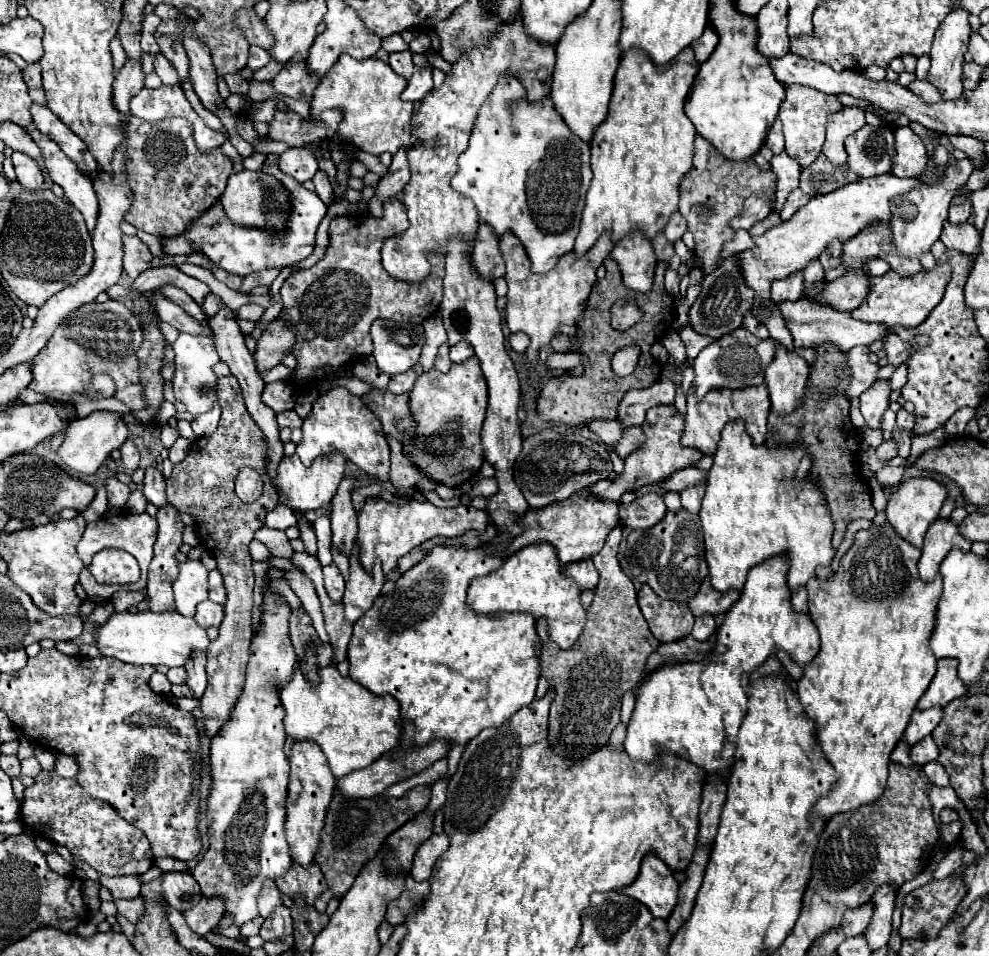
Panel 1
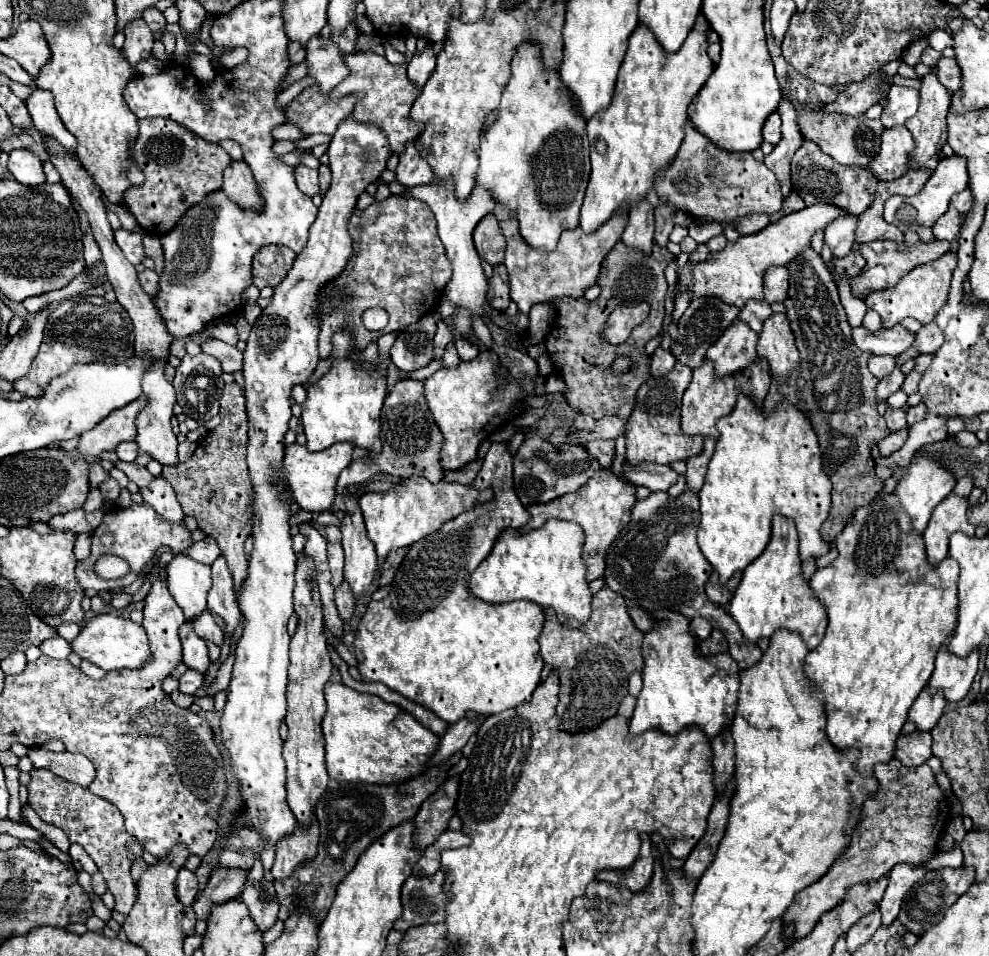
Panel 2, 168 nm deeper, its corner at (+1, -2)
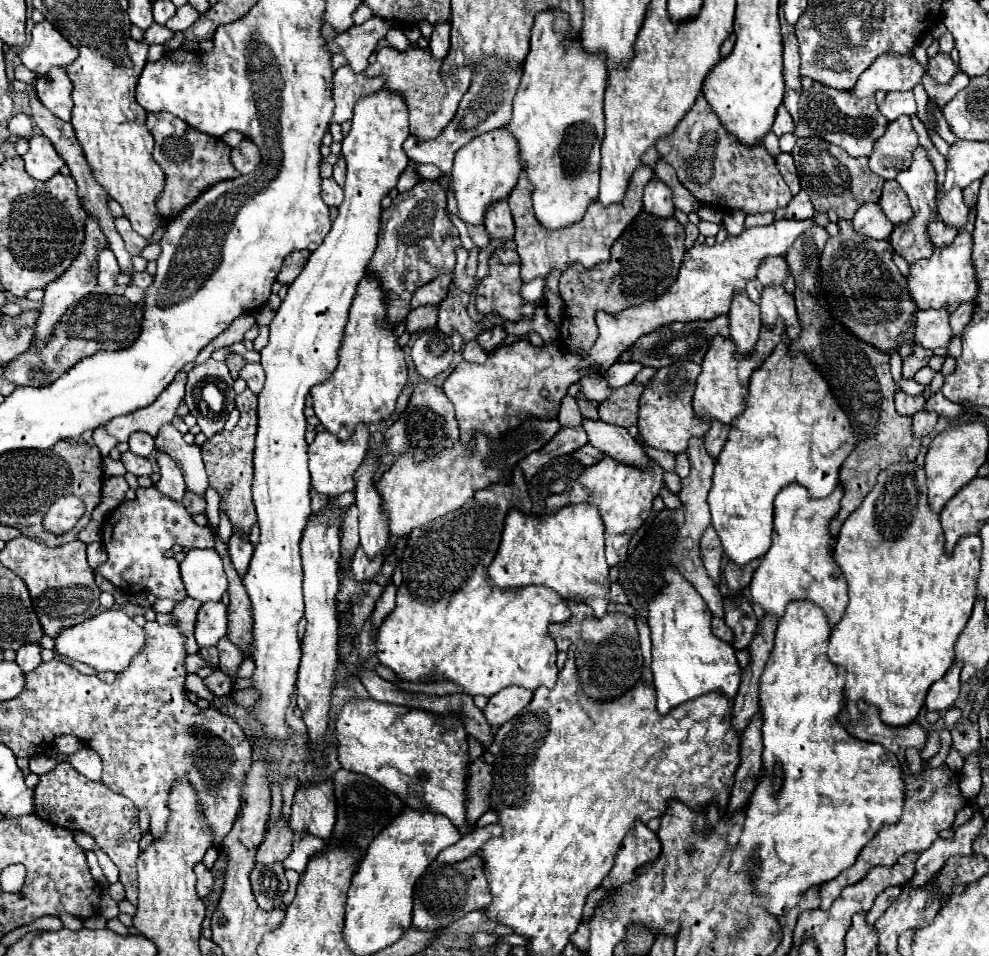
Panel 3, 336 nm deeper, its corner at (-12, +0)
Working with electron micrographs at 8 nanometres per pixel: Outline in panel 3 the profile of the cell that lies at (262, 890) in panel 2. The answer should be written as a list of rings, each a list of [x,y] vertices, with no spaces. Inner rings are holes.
[[[282,862],[276,864],[256,864],[250,872],[250,884],[256,904],[262,910],[274,910],[282,906],[282,896],[288,890],[288,880],[284,876]]]

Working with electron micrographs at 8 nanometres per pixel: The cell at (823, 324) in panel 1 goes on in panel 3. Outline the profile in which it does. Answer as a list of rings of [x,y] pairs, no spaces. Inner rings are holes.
[[[924,310],[918,312],[918,326],[916,326],[916,342],[924,348],[946,348],[952,340],[952,328],[948,324],[950,312],[942,310]]]

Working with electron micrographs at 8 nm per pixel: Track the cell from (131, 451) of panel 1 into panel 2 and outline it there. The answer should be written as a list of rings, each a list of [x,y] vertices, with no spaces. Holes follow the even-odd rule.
[[[123,442],[123,444],[117,446],[115,452],[117,452],[119,460],[123,460],[123,462],[135,462],[135,458],[139,454],[139,446],[137,446],[137,442]]]

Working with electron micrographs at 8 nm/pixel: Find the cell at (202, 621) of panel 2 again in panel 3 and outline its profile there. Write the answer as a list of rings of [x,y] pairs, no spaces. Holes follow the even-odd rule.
[[[222,638],[222,640],[218,642],[218,650],[220,650],[220,666],[218,666],[218,668],[220,668],[226,676],[230,676],[232,686],[234,686],[234,682],[236,682],[236,672],[238,672],[240,664],[242,664],[244,656],[240,654],[240,650],[238,650],[228,638]]]

